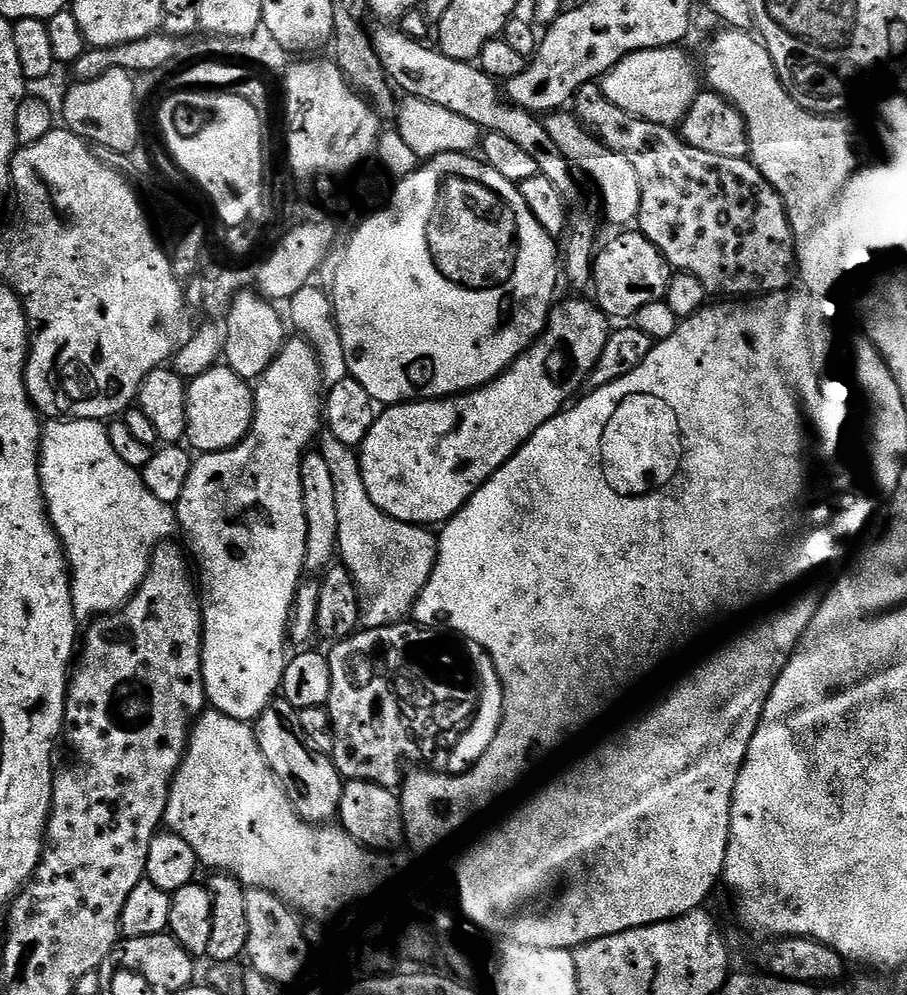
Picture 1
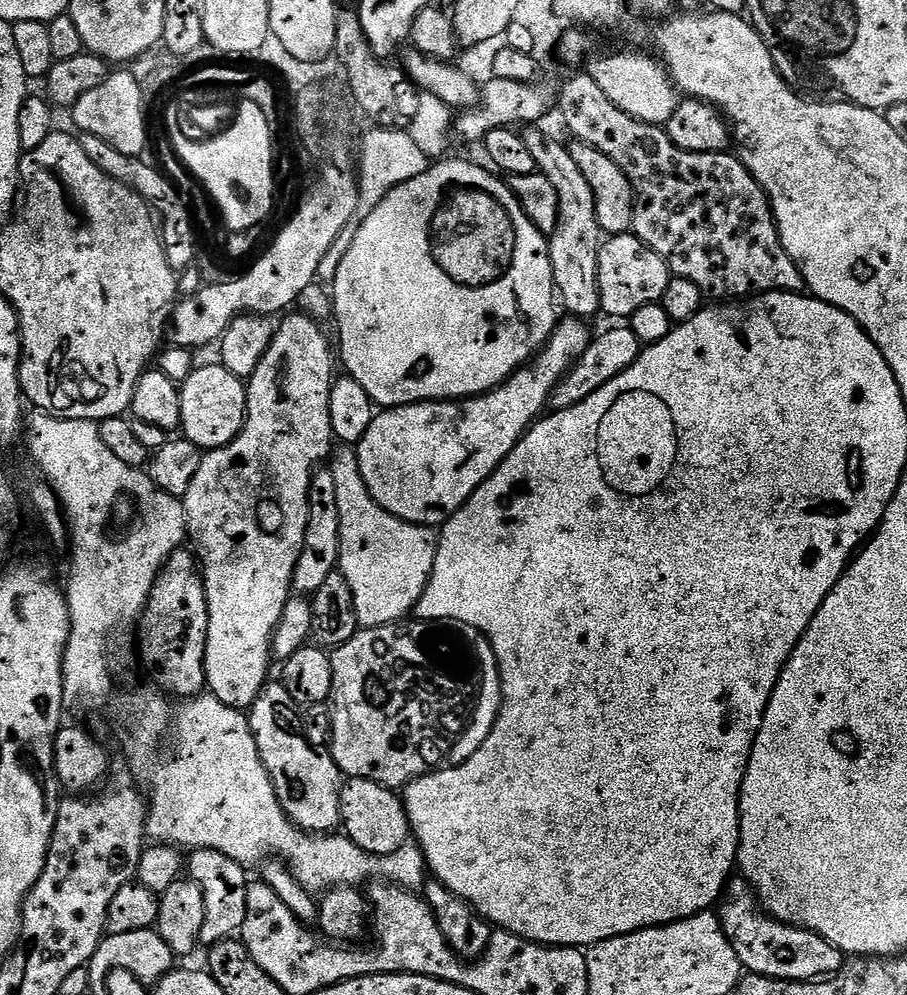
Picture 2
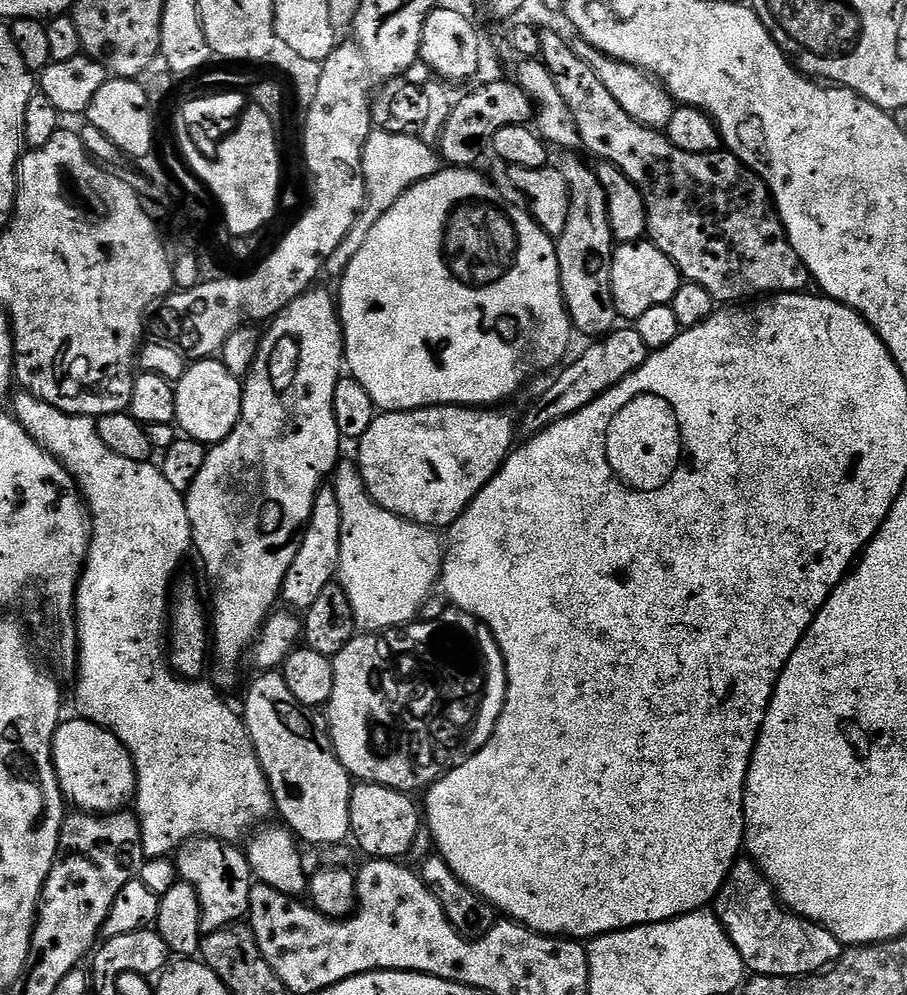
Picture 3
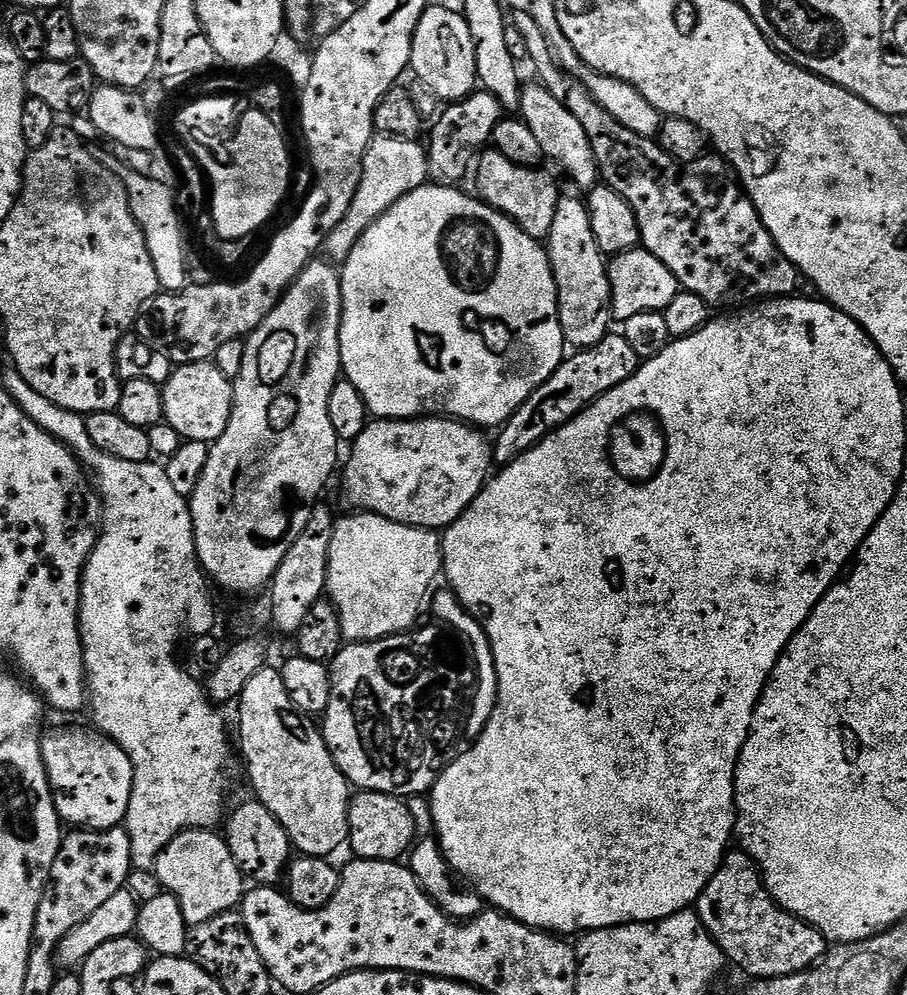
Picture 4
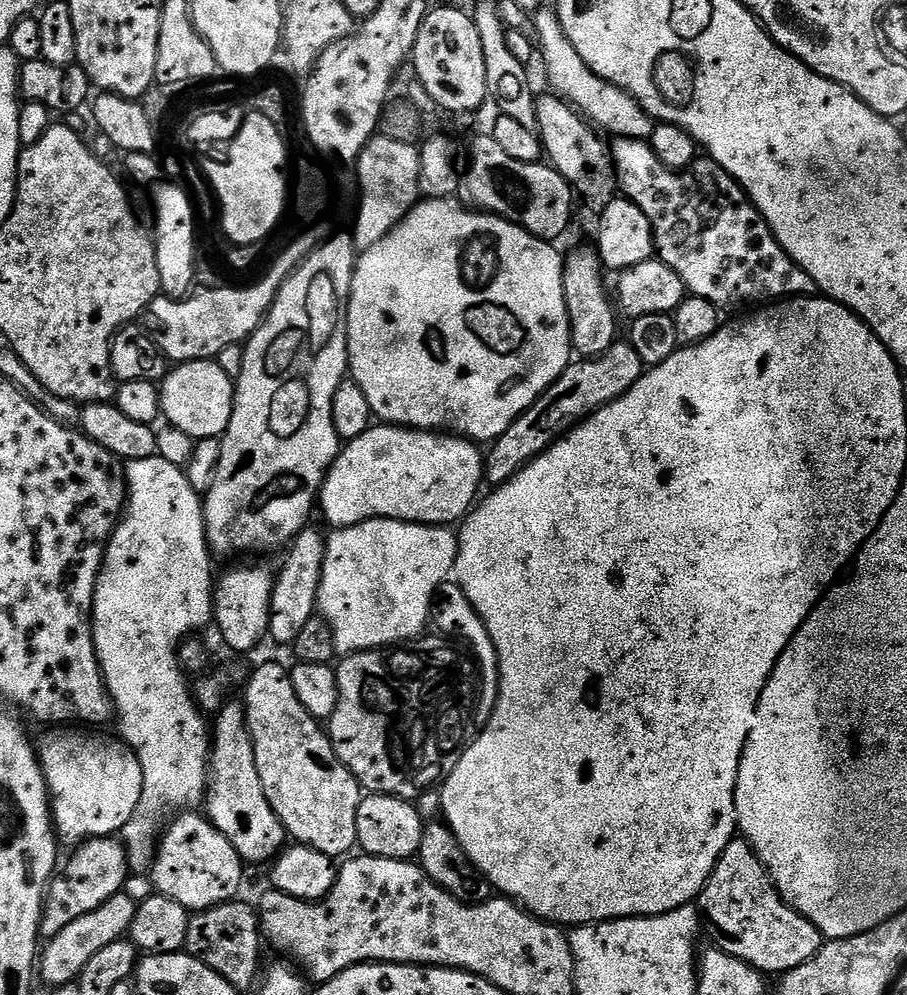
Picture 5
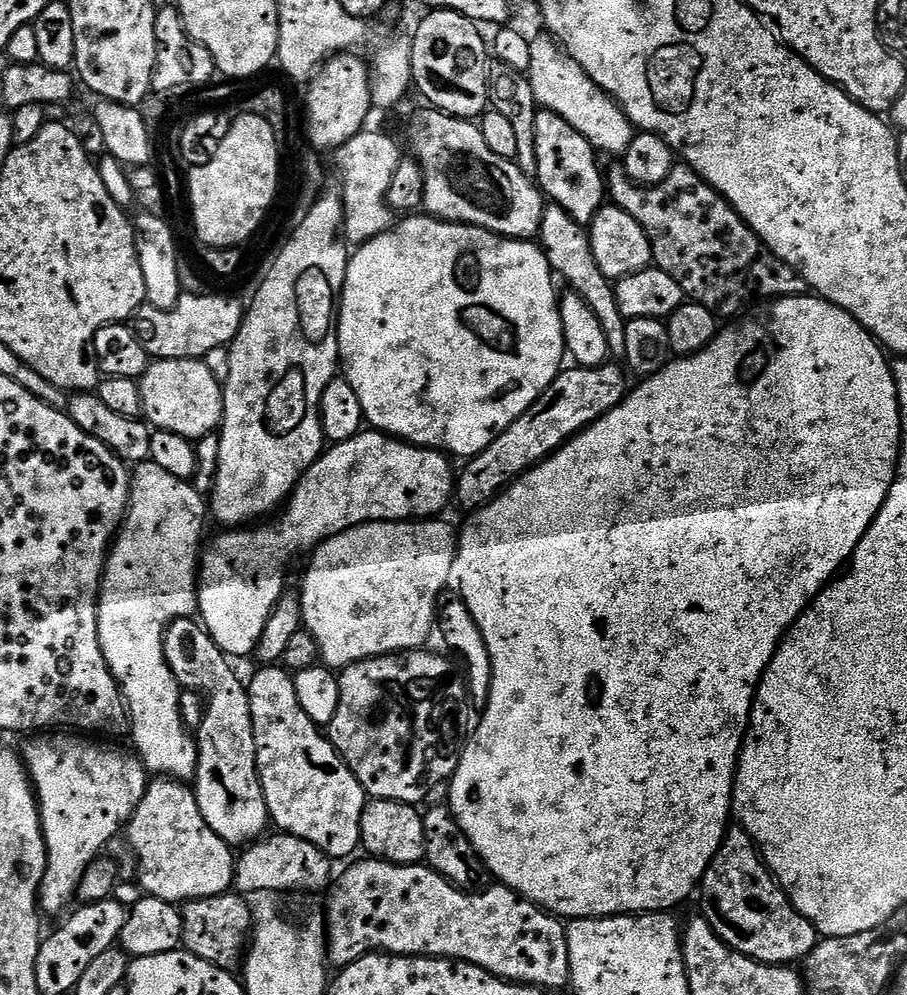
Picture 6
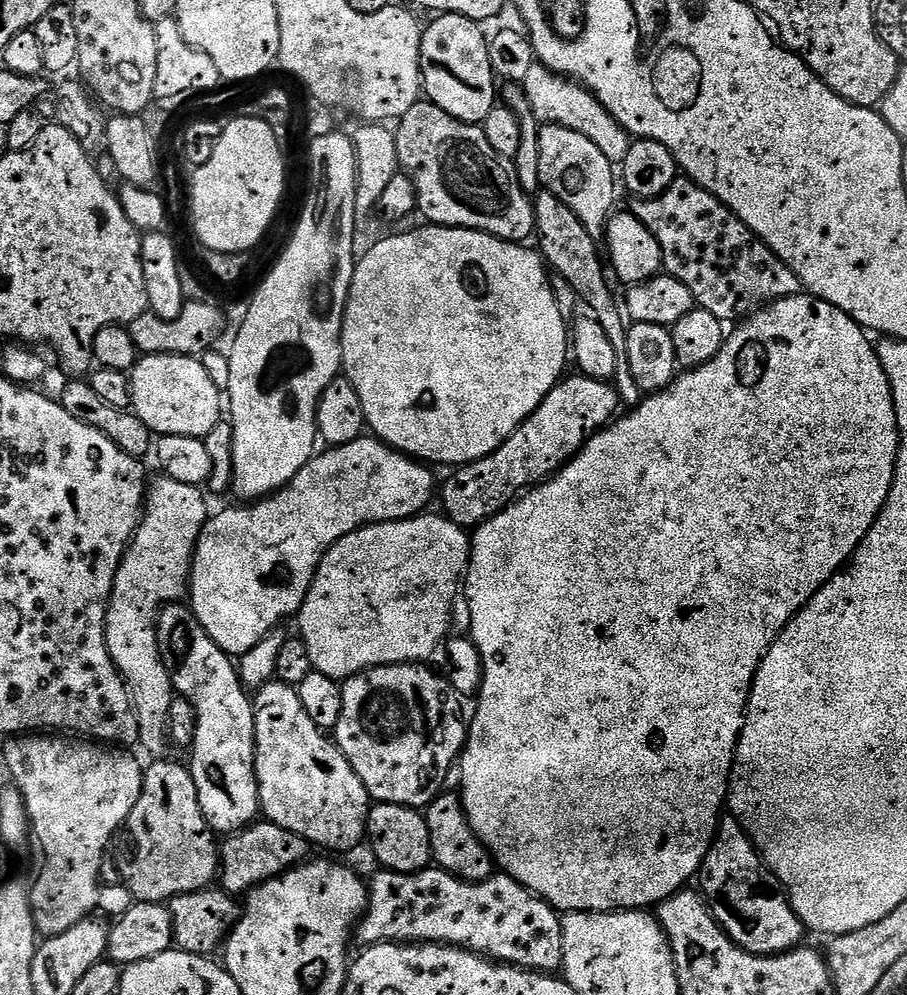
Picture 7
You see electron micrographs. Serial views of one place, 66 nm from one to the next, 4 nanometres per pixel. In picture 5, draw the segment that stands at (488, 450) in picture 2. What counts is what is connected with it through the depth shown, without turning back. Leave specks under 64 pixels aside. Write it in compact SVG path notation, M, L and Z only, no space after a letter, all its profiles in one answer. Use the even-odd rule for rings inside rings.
M383 422L377 423L375 426L368 427L358 438L347 441L347 443L341 447L340 452L336 456L336 461L328 467L328 472L324 476L324 483L320 485L318 493L318 512L320 510L321 514L324 515L325 522L329 524L328 528L332 530L352 527L355 524L364 523L373 517L404 520L406 523L412 524L455 525L457 522L463 521L473 505L477 503L478 495L476 496L476 491L480 488L480 480L482 484L482 481L485 479L484 462L486 456L483 451L479 452L476 448L479 447L477 447L473 441L466 440L462 436L441 434L439 432L425 432L415 428L402 428L395 424L386 424Z

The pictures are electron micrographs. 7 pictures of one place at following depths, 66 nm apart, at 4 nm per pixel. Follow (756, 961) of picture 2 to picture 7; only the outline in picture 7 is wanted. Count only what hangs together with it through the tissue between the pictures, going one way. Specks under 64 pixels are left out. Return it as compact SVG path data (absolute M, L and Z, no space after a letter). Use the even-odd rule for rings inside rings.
M721 815L718 839L706 854L698 873L699 880L712 917L738 947L756 956L781 956L792 948L801 947L803 940L800 939L806 935L804 923L735 816Z

